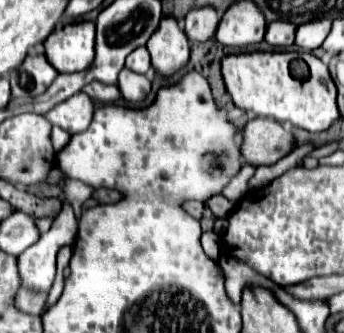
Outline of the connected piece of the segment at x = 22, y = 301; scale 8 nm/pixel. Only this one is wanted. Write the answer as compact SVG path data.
M22 287L16 295L16 307L20 307L20 310L25 313L40 315L46 305L46 299L48 299L48 293Z

